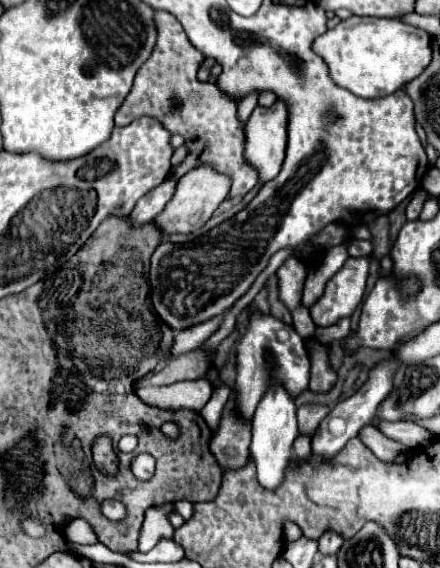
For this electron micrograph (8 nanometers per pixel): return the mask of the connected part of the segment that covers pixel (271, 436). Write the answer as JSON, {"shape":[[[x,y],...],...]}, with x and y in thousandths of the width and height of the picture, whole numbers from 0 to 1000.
{"shape":[[[623,678],[614,681],[614,688],[600,695],[595,710],[586,713],[577,738],[573,738],[573,780],[568,780],[568,798],[573,798],[573,812],[582,819],[582,833],[586,833],[586,850],[600,861],[632,861],[650,826],[659,819],[664,808],[664,780],[677,769],[677,748],[673,748],[673,713],[659,702],[659,695],[650,692],[650,685],[641,678]]]}

